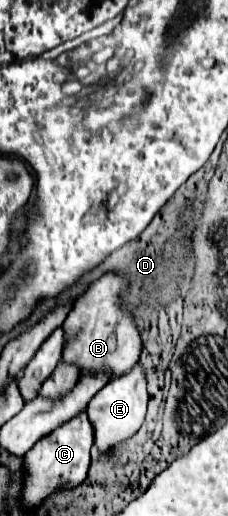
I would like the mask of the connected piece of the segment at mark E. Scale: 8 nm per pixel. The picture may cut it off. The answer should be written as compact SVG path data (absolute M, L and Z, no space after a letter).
M139 364L131 368L121 380L113 380L113 384L105 384L97 396L87 406L87 416L89 422L93 424L93 440L99 450L99 454L115 454L117 446L129 440L137 430L143 426L145 420L145 410L147 410L147 388L145 388L145 374Z

